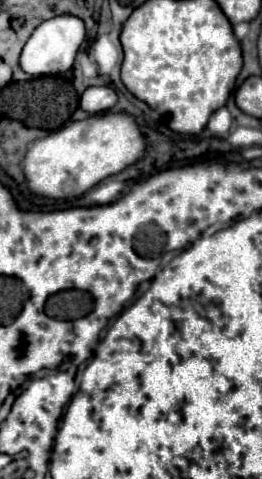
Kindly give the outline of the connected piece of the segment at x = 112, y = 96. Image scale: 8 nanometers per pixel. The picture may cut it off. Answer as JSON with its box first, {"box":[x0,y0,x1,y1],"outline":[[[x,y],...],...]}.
{"box":[81,87,117,115],"outline":[[[89,87],[81,95],[81,109],[95,115],[109,111],[117,103],[117,93],[111,87]]]}

